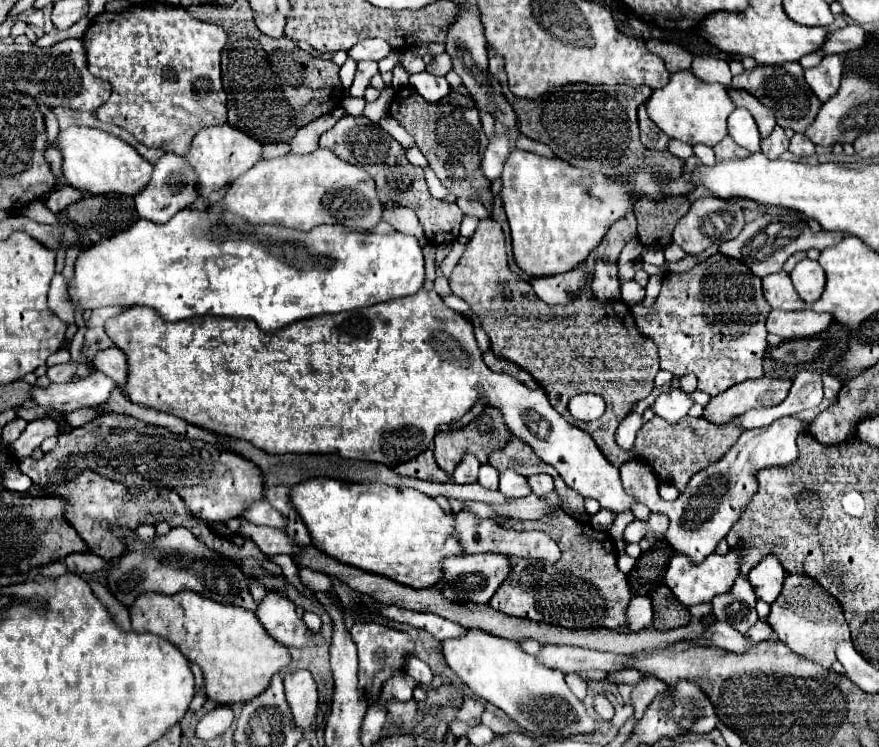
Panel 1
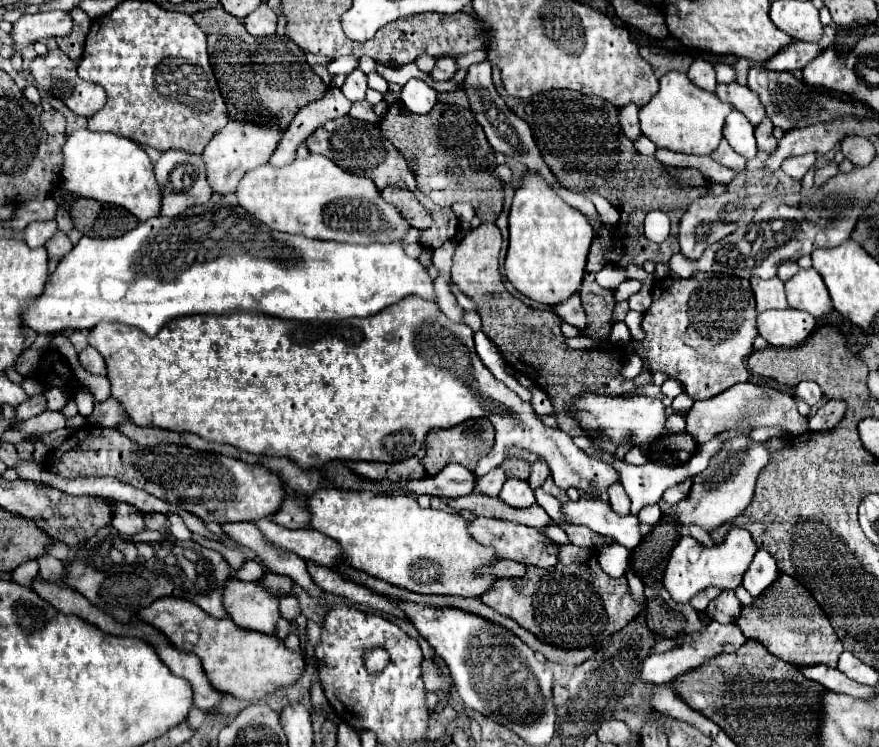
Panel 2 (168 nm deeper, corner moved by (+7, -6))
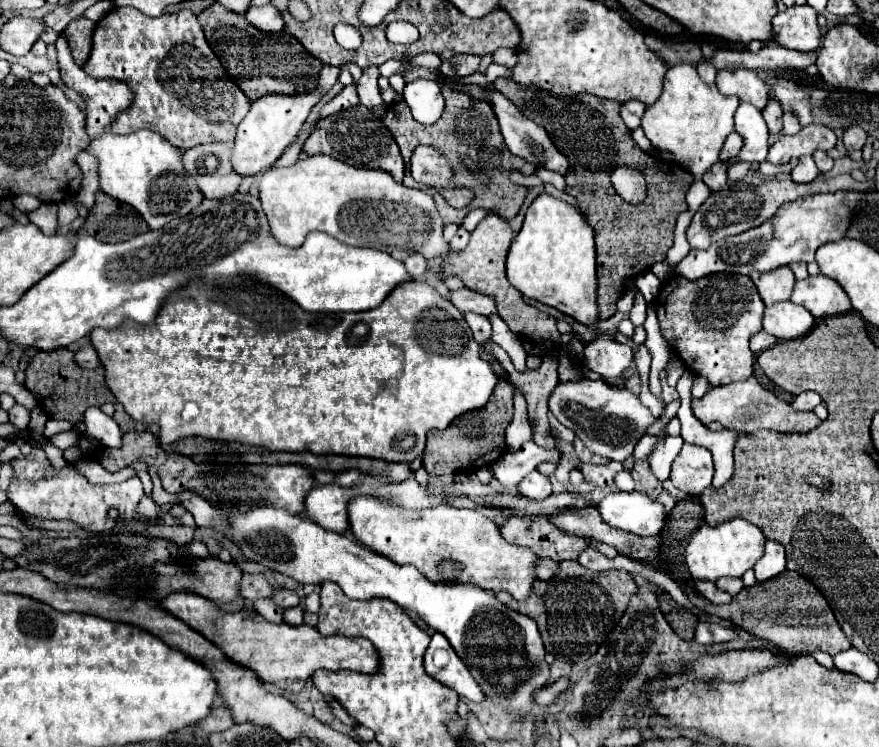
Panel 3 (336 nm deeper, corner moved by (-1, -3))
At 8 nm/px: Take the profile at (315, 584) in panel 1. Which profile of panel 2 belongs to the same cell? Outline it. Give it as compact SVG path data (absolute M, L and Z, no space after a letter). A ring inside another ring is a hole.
M264 573L264 577L258 581L262 587L268 589L268 593L272 593L274 597L282 597L282 595L288 595L292 591L292 585L294 581L290 577L284 577L284 575L276 575L276 573Z

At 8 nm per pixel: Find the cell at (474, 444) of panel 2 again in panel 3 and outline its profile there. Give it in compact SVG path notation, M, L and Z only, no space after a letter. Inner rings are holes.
M500 380L488 406L458 416L446 430L428 432L428 442L424 450L426 472L432 476L450 476L470 468L478 470L484 466L492 466L506 452L504 432L506 432L506 426L512 422L512 414L514 414L512 386L510 382Z

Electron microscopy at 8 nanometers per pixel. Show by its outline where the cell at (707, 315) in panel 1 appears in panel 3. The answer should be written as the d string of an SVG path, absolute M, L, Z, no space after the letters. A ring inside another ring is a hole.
M722 272L700 280L686 280L674 274L662 282L652 308L656 310L664 340L690 374L704 376L712 388L752 376L754 354L748 342L762 330L764 302L750 276Z

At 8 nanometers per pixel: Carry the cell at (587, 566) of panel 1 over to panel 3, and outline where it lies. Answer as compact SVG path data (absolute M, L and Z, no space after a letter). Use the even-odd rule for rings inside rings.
M564 560L560 562L560 572L554 578L546 582L534 580L526 600L518 602L508 592L496 592L496 598L510 610L532 618L538 624L546 652L554 654L554 658L562 662L576 664L596 654L612 628L620 622L634 594L638 594L638 586L626 570L592 572L576 560Z

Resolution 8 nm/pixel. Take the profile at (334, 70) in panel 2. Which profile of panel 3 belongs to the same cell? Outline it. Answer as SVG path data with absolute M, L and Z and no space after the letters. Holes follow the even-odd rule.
M324 66L320 72L320 86L316 88L316 92L302 94L302 96L268 94L268 96L260 98L256 104L252 104L246 118L238 124L238 132L234 138L234 148L232 148L234 172L238 176L246 178L246 176L258 176L260 172L274 166L274 162L280 158L280 154L292 144L292 140L300 132L312 106L320 100L320 90L326 92L328 88L332 88L332 84L338 80L338 76L340 76L338 66Z

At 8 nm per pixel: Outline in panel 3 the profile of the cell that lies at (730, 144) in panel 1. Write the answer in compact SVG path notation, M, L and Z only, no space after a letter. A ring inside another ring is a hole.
M732 132L732 134L726 138L724 146L722 146L720 160L730 160L730 158L734 158L734 156L740 152L740 148L742 148L742 138L740 138L738 132Z

